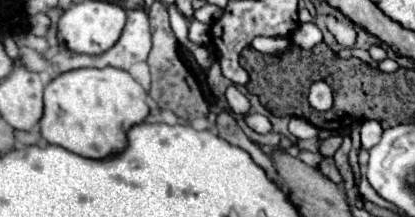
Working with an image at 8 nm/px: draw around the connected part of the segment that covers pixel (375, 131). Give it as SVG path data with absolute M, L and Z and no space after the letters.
M373 119L365 121L363 127L361 127L361 147L371 149L373 145L379 143L381 135L383 135L383 129L381 129L381 125L377 121L373 121Z

